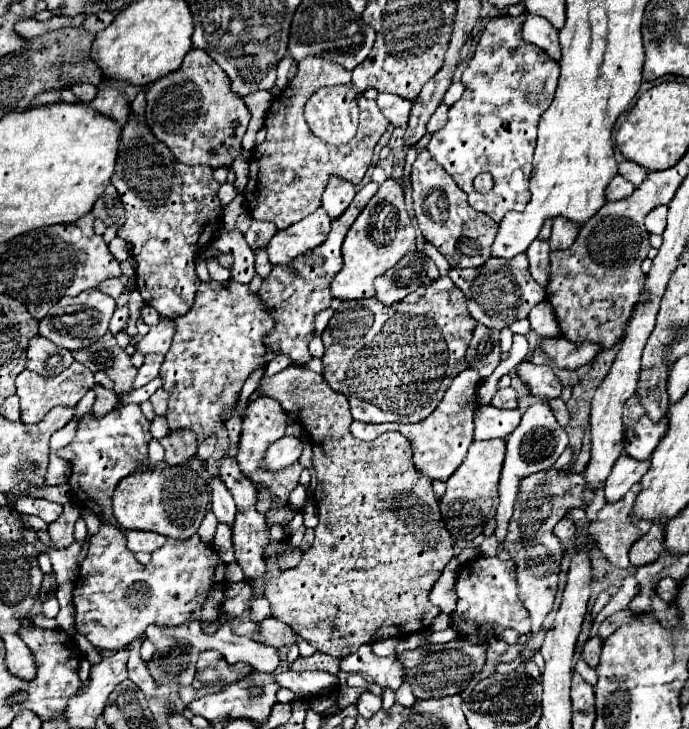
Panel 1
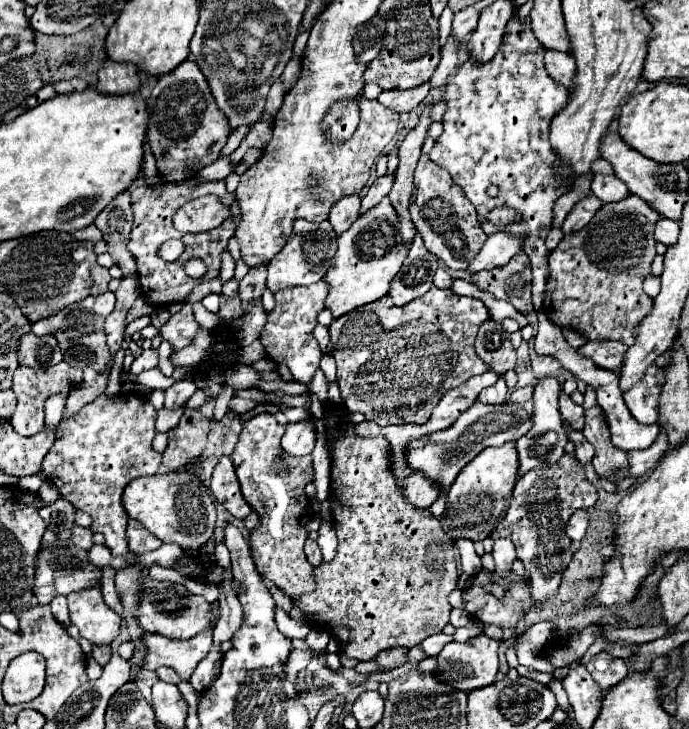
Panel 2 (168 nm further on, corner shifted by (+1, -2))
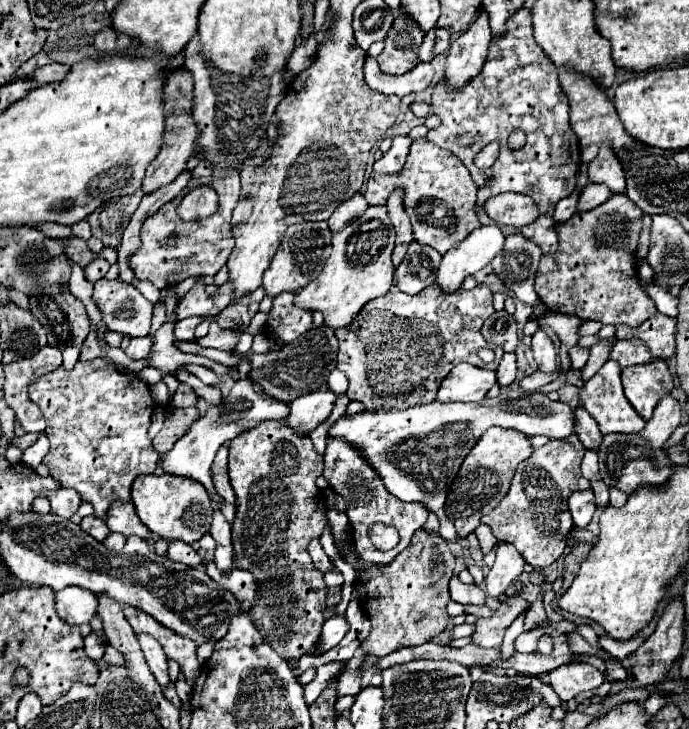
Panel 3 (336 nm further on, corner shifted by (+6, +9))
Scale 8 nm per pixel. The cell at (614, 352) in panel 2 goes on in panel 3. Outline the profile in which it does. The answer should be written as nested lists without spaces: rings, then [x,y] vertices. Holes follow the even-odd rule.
[[[631,338],[631,340],[617,340],[613,350],[611,350],[611,360],[619,362],[623,368],[625,366],[633,366],[633,364],[649,364],[651,360],[655,360],[655,356],[651,354],[651,350],[647,348],[647,344],[639,338]]]

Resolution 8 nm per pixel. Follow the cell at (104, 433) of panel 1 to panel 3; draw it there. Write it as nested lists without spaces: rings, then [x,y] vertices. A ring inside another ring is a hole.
[[[95,358],[91,362],[77,362],[73,370],[65,370],[61,366],[55,372],[33,380],[29,386],[29,398],[41,408],[47,420],[45,434],[51,442],[51,450],[43,462],[63,488],[77,490],[85,502],[93,504],[97,518],[105,518],[107,508],[115,500],[131,500],[131,484],[137,476],[155,474],[159,454],[147,436],[155,402],[149,386],[139,380],[137,374],[117,370],[109,358]]]

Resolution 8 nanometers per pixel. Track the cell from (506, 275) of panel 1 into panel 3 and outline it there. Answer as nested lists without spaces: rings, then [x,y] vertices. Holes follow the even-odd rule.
[[[511,234],[505,238],[503,250],[491,262],[507,290],[531,306],[539,302],[533,282],[541,254],[543,252],[539,252],[539,246],[531,244],[531,240],[527,240],[523,234]]]

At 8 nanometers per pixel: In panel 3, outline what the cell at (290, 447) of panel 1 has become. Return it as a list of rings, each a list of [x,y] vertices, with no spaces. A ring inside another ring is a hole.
[[[331,390],[301,396],[299,400],[289,404],[291,414],[287,418],[287,426],[291,430],[295,430],[297,434],[313,432],[321,422],[325,422],[329,418],[335,398],[337,396]]]

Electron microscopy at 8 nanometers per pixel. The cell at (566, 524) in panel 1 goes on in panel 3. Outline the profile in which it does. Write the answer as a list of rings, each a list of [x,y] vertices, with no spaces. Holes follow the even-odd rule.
[[[583,490],[583,492],[573,492],[567,500],[569,512],[573,516],[575,528],[585,528],[595,512],[595,496],[593,490]]]

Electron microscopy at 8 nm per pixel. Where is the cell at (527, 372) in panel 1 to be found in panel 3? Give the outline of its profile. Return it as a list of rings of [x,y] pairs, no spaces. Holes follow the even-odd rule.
[[[575,408],[575,416],[577,416],[577,436],[583,442],[583,446],[587,450],[597,450],[603,434],[599,430],[599,426],[595,424],[593,416],[585,410],[585,408]]]

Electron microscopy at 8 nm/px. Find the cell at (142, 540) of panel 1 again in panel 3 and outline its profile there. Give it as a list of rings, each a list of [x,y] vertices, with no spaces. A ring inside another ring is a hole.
[[[115,502],[107,510],[107,526],[111,532],[119,532],[123,536],[141,536],[145,540],[151,538],[152,533],[147,530],[147,526],[139,520],[133,502]]]

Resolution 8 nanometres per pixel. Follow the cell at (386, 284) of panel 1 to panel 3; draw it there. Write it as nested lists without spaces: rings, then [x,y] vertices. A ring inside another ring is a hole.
[[[417,242],[409,244],[407,256],[395,272],[397,286],[405,294],[419,294],[423,288],[435,282],[435,272],[441,264],[441,254],[429,246]]]

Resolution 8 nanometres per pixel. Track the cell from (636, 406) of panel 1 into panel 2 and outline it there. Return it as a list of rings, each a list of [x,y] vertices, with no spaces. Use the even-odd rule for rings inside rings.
[[[658,365],[648,367],[646,377],[624,393],[626,407],[634,419],[658,419],[658,393],[664,383],[664,373]]]

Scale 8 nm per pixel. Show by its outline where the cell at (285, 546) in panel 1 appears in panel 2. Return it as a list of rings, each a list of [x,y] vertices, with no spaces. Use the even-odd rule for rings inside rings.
[[[258,413],[242,423],[238,445],[232,453],[236,475],[242,487],[244,499],[260,515],[260,523],[252,529],[250,545],[256,569],[262,577],[268,577],[290,597],[308,593],[314,589],[312,565],[304,555],[304,541],[308,537],[306,523],[312,519],[310,499],[304,493],[304,485],[314,479],[312,457],[290,457],[280,447],[284,427],[272,413]]]

